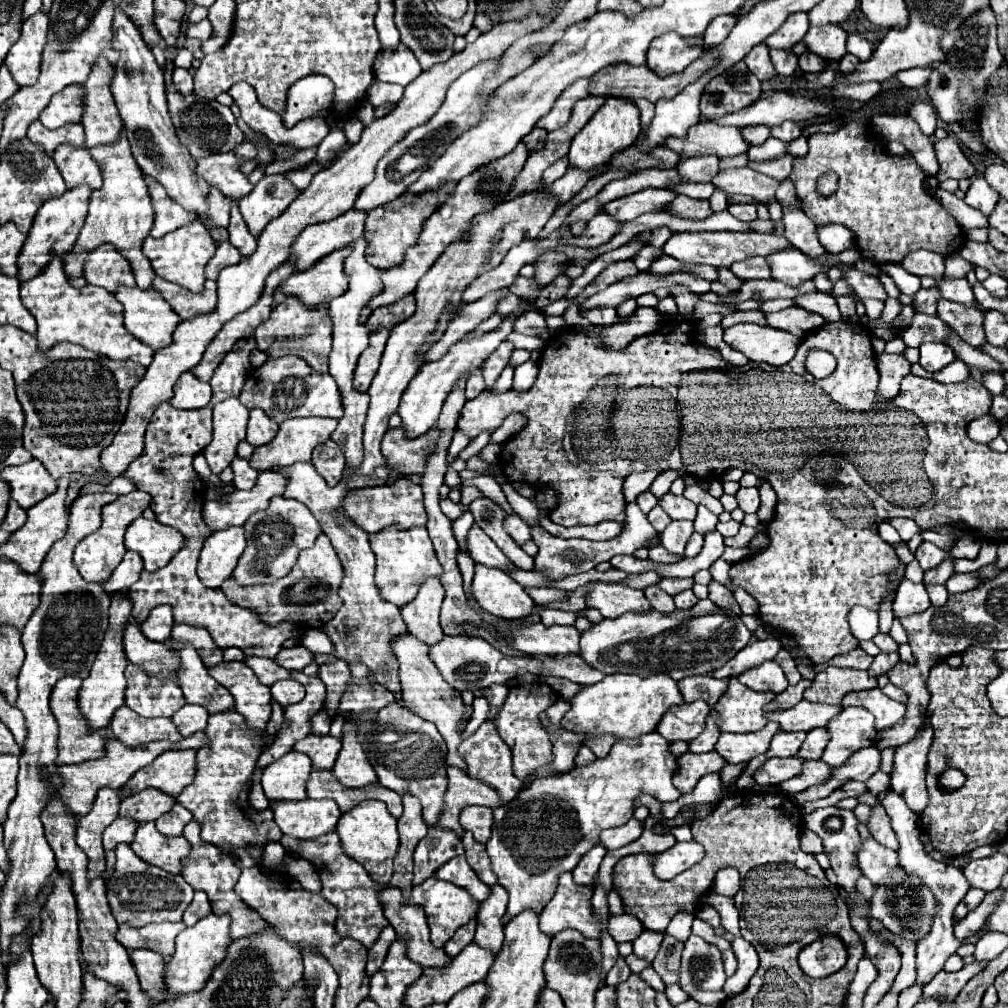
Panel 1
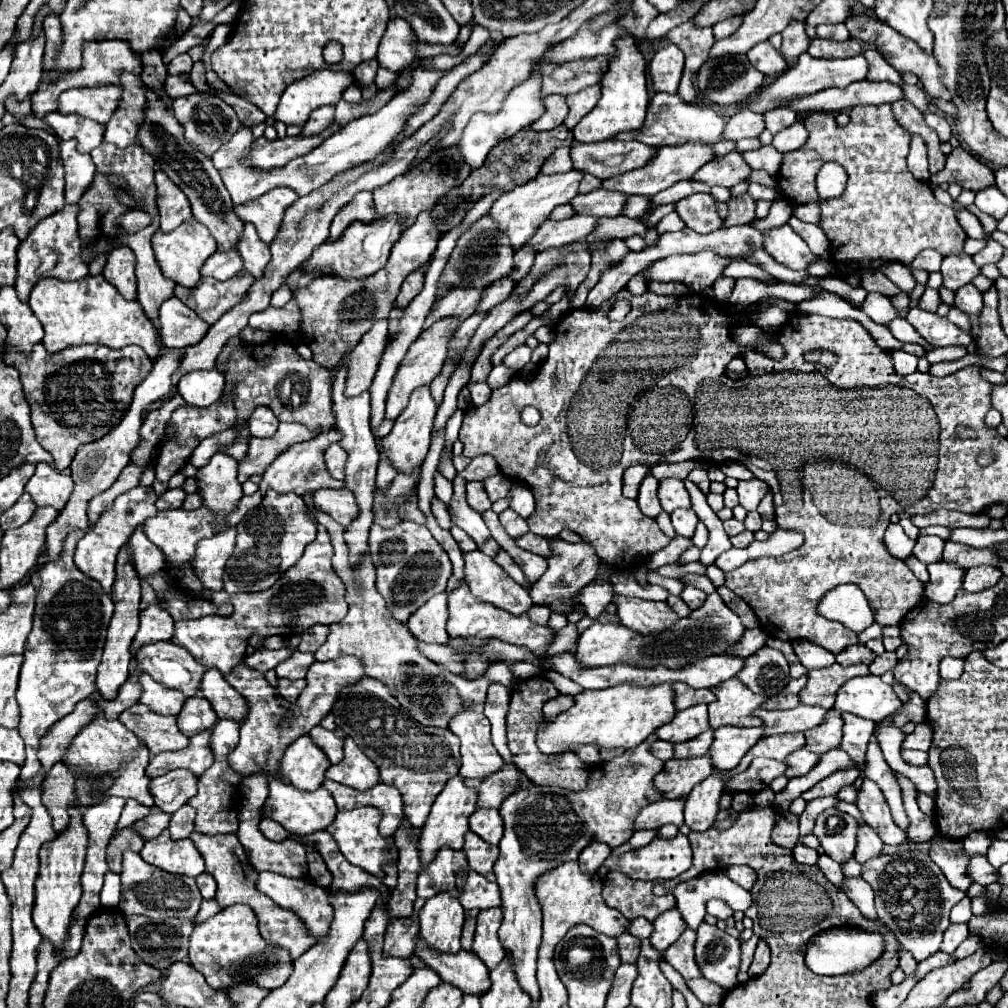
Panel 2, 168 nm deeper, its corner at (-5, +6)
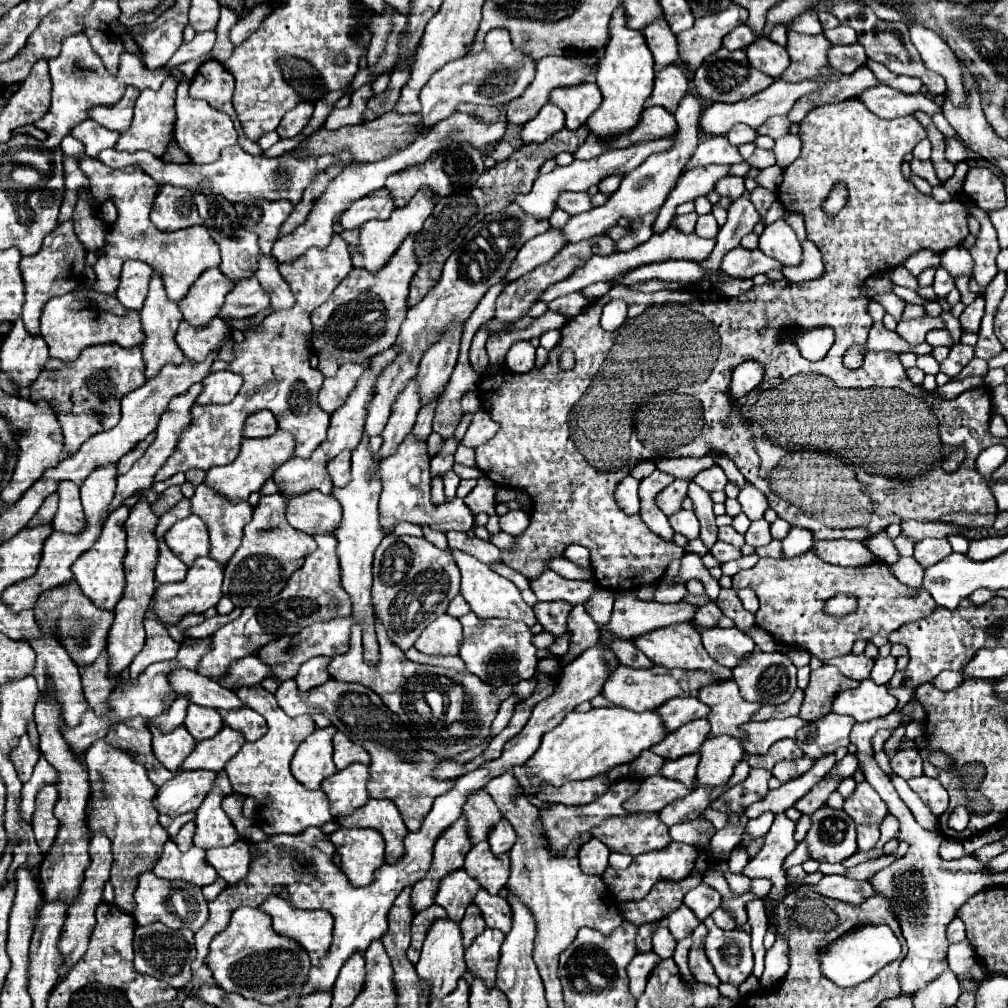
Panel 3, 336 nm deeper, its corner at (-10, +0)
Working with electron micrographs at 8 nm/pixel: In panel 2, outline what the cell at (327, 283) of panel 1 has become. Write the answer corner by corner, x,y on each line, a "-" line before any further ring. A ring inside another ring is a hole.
381,217
371,223
355,221
355,225
349,225
345,229
345,235
339,241
325,241
323,245
319,245
301,267
307,271
329,267
331,275
339,275
343,279
365,279
387,263
391,247
401,237
399,225
403,225
403,221
399,221
399,217

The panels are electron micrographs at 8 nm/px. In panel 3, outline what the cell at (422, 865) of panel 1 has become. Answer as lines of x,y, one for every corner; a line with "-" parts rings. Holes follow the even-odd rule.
456,869
440,881
438,893
434,895
434,903
444,907
450,919
462,921
464,911
474,901
478,889
480,883
476,883
476,879
472,879
464,869

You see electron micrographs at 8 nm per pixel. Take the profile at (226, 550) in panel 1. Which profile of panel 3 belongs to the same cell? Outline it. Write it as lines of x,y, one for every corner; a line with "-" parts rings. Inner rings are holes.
210,555
198,557
194,565
188,569
188,575
184,581
158,585
154,595
158,617
166,623
176,623
186,613
204,613
206,609
218,605
218,601
222,599
222,577
224,577
224,565
220,561
212,559

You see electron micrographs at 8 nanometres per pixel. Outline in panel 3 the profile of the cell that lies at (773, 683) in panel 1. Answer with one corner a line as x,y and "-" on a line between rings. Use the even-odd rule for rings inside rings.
754,651
748,655
744,663
738,663
732,669
732,679
738,683
740,693
744,693
744,699
758,701
762,705
780,705
786,703
792,693
796,691
796,667
784,653
762,653

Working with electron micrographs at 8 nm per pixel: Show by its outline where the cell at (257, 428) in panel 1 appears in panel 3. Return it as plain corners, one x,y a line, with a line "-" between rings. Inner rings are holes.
258,411
256,415
248,417
244,427
246,437
270,437
278,429
278,423
270,411

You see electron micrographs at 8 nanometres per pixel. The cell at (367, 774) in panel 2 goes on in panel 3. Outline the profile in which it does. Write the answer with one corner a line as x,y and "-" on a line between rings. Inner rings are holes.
352,763
348,769
336,771
322,783
322,791
330,799
332,815
346,815
352,813
356,807
368,803
368,779
370,769
364,763

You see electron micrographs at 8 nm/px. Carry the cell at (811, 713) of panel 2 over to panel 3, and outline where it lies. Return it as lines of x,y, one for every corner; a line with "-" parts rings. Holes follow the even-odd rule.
786,717
786,719
768,719
768,721
748,721
744,723
744,731
746,737
744,741
744,749
746,753
760,753
764,755
776,741
786,739
786,737
796,737
796,731
800,727
808,725
808,721
800,719
800,717

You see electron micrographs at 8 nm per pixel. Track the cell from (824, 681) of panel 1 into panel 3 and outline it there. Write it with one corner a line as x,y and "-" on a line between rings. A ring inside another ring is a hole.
822,665
820,669
810,673
810,683
804,691
806,697
804,697
804,703
800,709
800,717
806,721
822,719
824,715
830,713
832,703
840,691
854,689
858,685
860,685
860,681
848,679
836,667

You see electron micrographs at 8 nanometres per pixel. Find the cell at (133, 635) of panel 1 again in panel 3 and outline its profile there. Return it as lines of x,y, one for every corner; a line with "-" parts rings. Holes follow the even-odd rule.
180,667
168,675
168,681
170,681
172,689
178,695
188,697
190,703
196,703
202,707
214,707
214,709
244,707
244,703
236,697
236,693
232,689
222,687
218,681
208,679
208,677
200,675
198,671

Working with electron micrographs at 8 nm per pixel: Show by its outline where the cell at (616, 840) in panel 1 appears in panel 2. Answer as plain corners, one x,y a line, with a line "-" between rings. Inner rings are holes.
659,799
647,805
635,819
635,829
657,829
667,823
683,825
685,799

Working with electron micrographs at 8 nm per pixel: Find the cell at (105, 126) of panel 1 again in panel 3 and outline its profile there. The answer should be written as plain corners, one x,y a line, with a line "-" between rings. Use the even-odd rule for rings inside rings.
166,77
166,81
162,83
162,87
158,91
152,91
152,89
140,91
140,97
136,99
136,115
134,115
134,121
132,121
130,129
120,135
120,139
116,143
116,151
128,151
128,153
150,151
152,155
162,157
164,149
170,143
172,131
174,131
174,121
176,121
176,113
174,113
176,85
178,85
176,79

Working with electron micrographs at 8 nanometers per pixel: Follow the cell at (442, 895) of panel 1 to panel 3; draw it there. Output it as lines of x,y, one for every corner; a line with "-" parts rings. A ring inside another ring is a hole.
436,919
432,923
432,927
428,929
422,953
420,953
420,961
416,963
416,971
422,979
426,979
428,983
432,983
432,997
444,997
452,991
452,987
456,987
458,979
464,977
466,969
466,961
464,961
464,947
462,947
462,931
460,925
452,919

